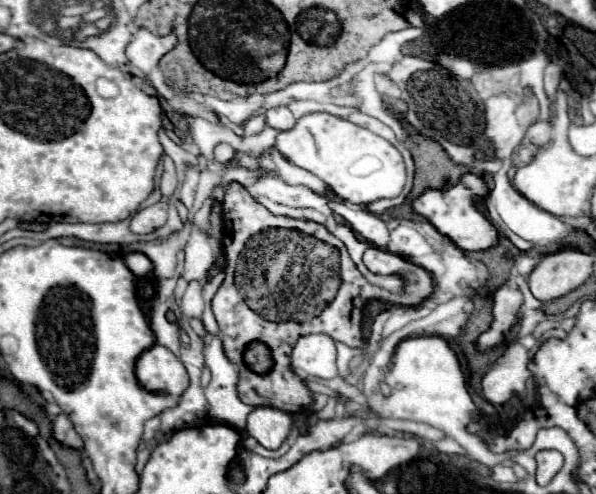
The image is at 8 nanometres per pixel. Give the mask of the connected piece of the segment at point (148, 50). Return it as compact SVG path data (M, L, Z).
M137 29L127 45L127 59L139 67L139 73L151 73L159 65L161 57L175 47L175 43L177 39L173 33L157 37L147 29Z

